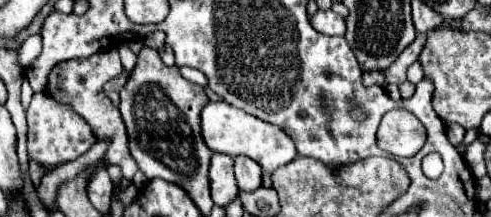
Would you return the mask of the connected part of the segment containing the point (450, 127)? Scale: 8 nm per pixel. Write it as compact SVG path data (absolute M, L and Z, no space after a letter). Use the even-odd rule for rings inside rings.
M458 123L447 124L447 134L453 146L459 145L465 136L466 130Z

